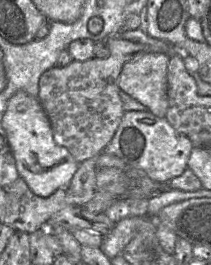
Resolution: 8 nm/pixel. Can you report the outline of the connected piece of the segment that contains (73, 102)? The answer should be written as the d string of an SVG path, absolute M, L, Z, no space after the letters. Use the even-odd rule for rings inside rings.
M109 36L110 55L75 61L64 67L52 67L39 79L38 100L46 112L56 144L65 147L80 164L99 156L112 140L125 113L120 98L118 78L122 67L135 56L151 52L149 46L120 36Z

